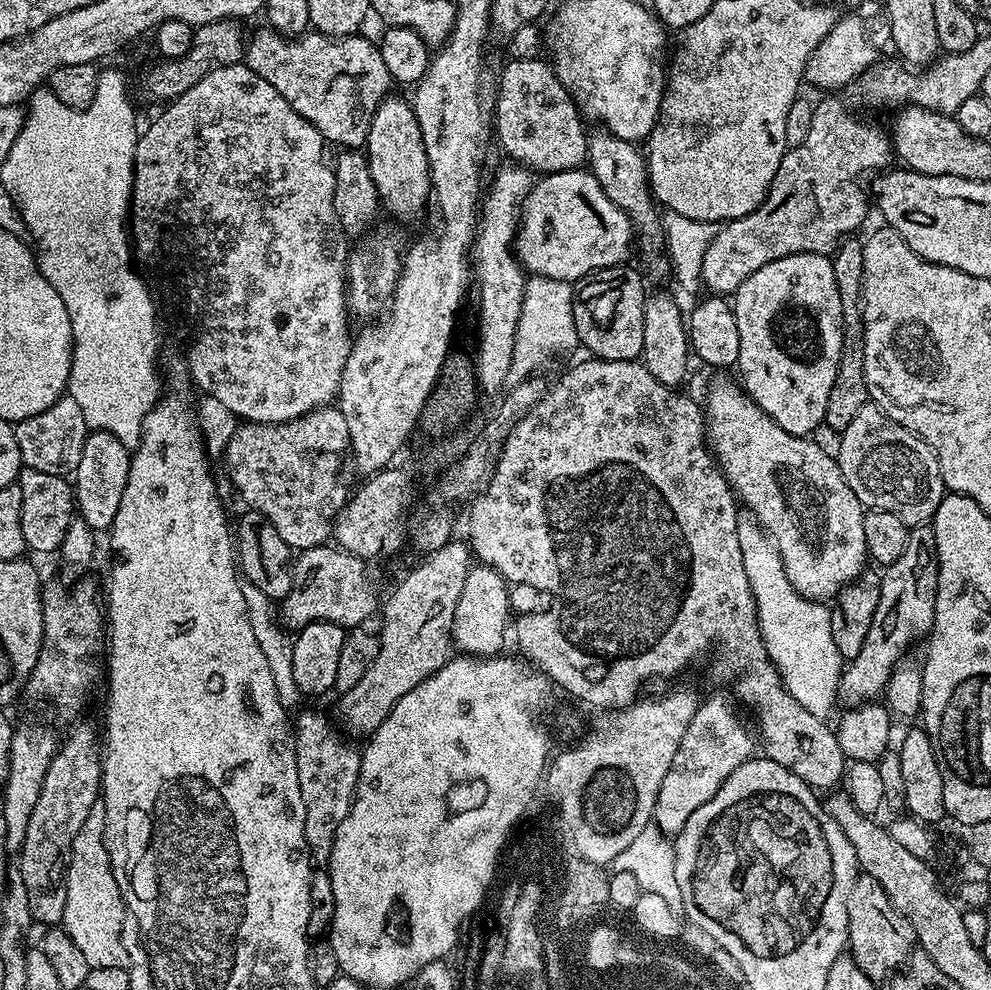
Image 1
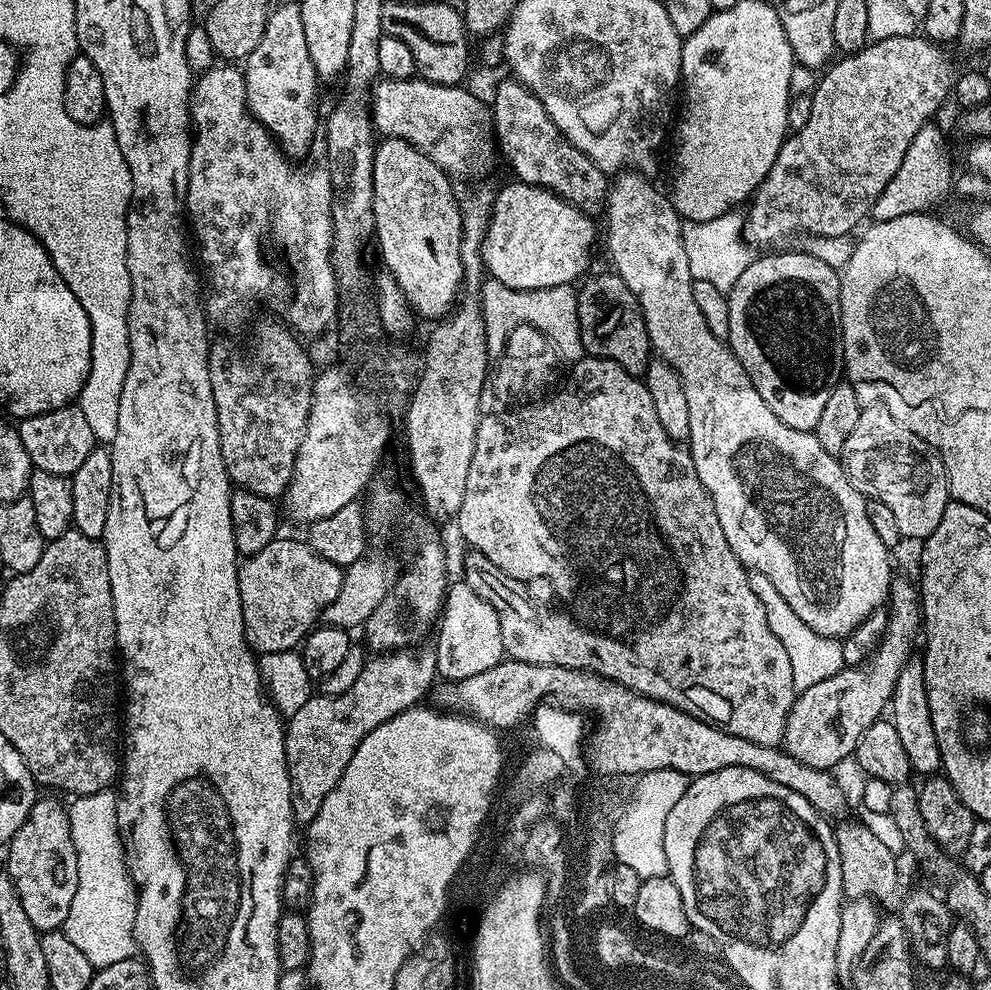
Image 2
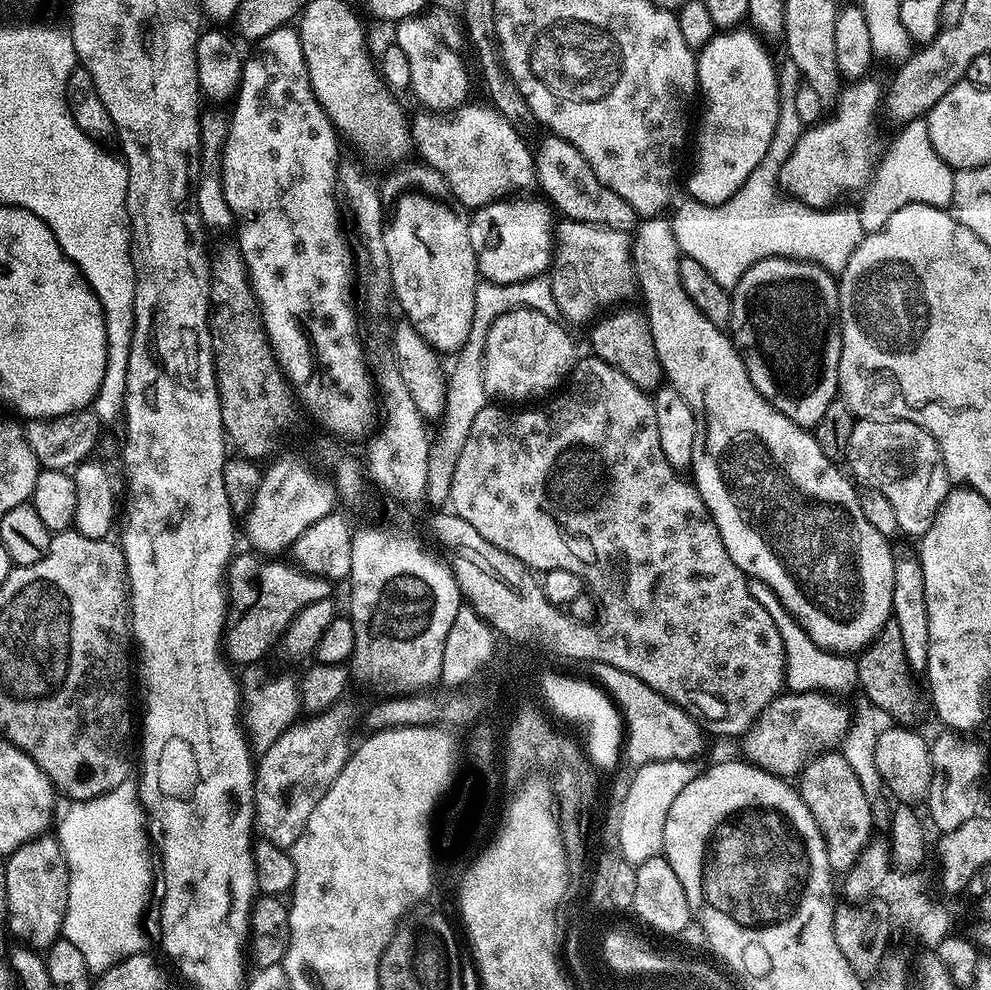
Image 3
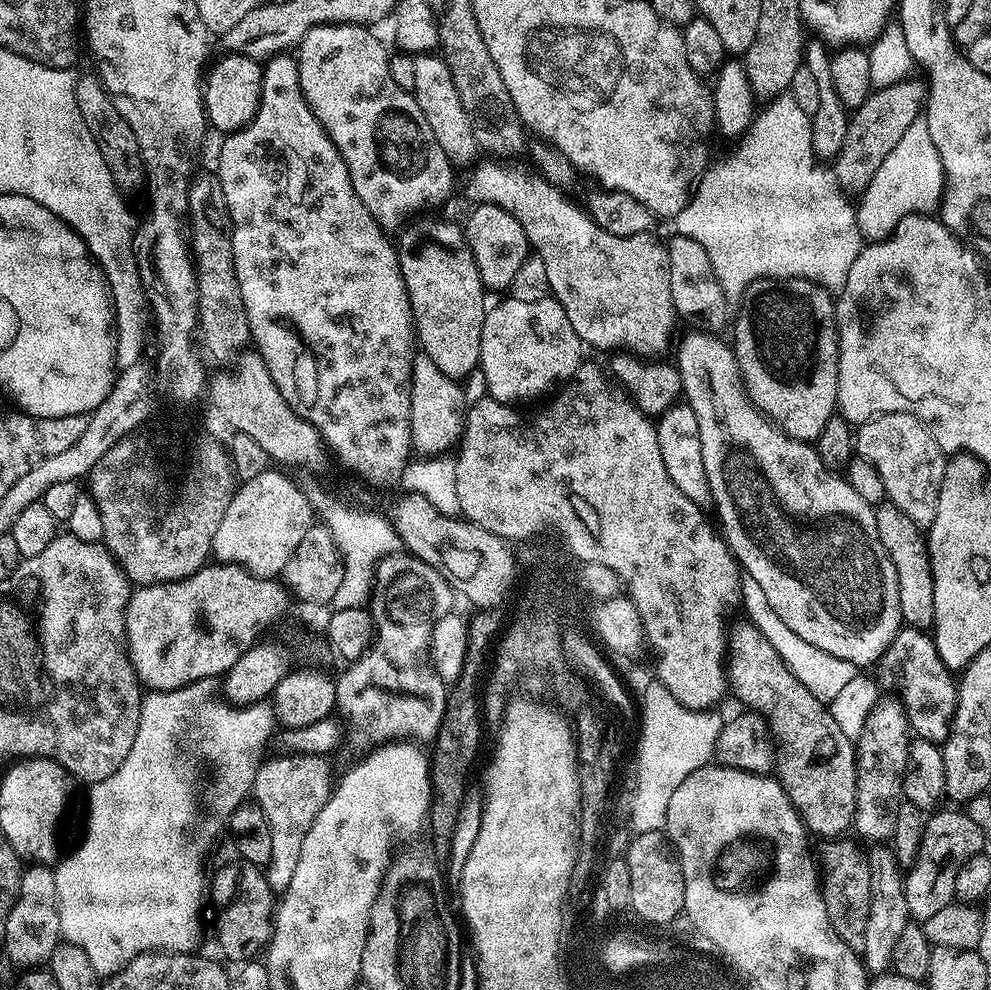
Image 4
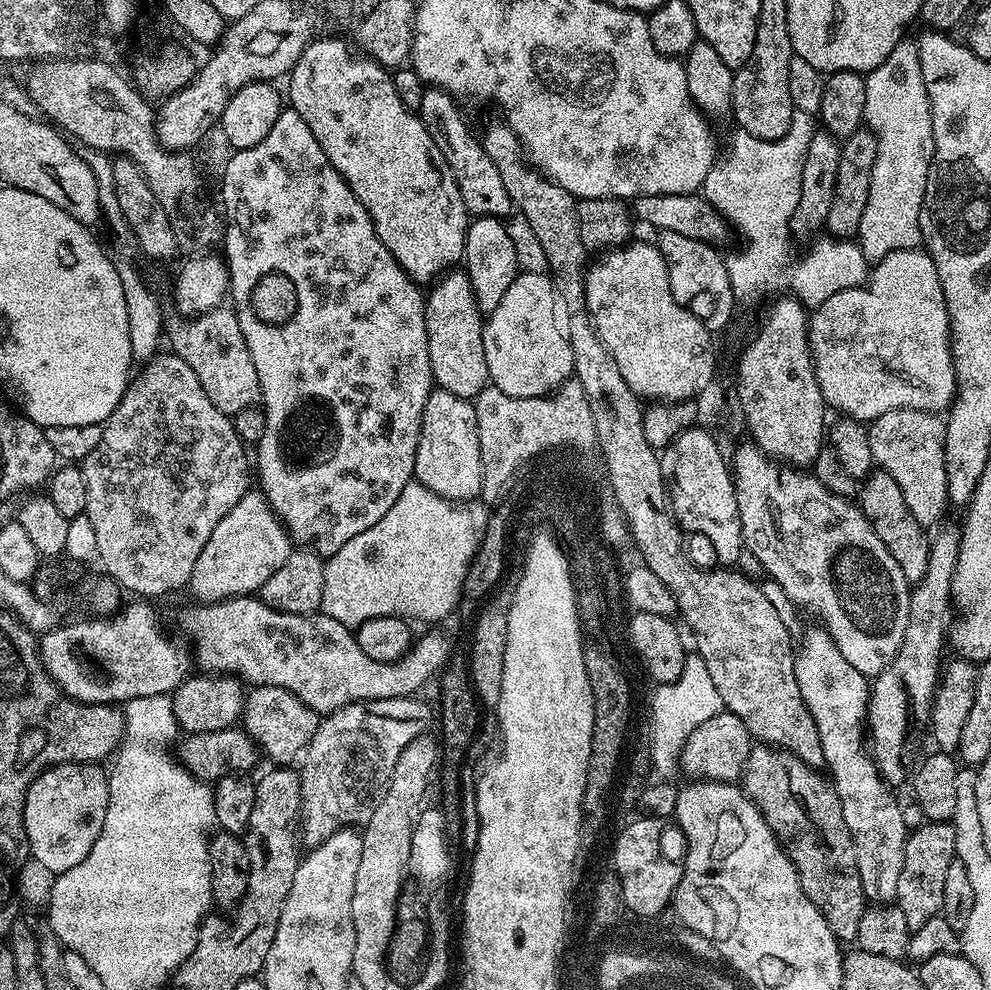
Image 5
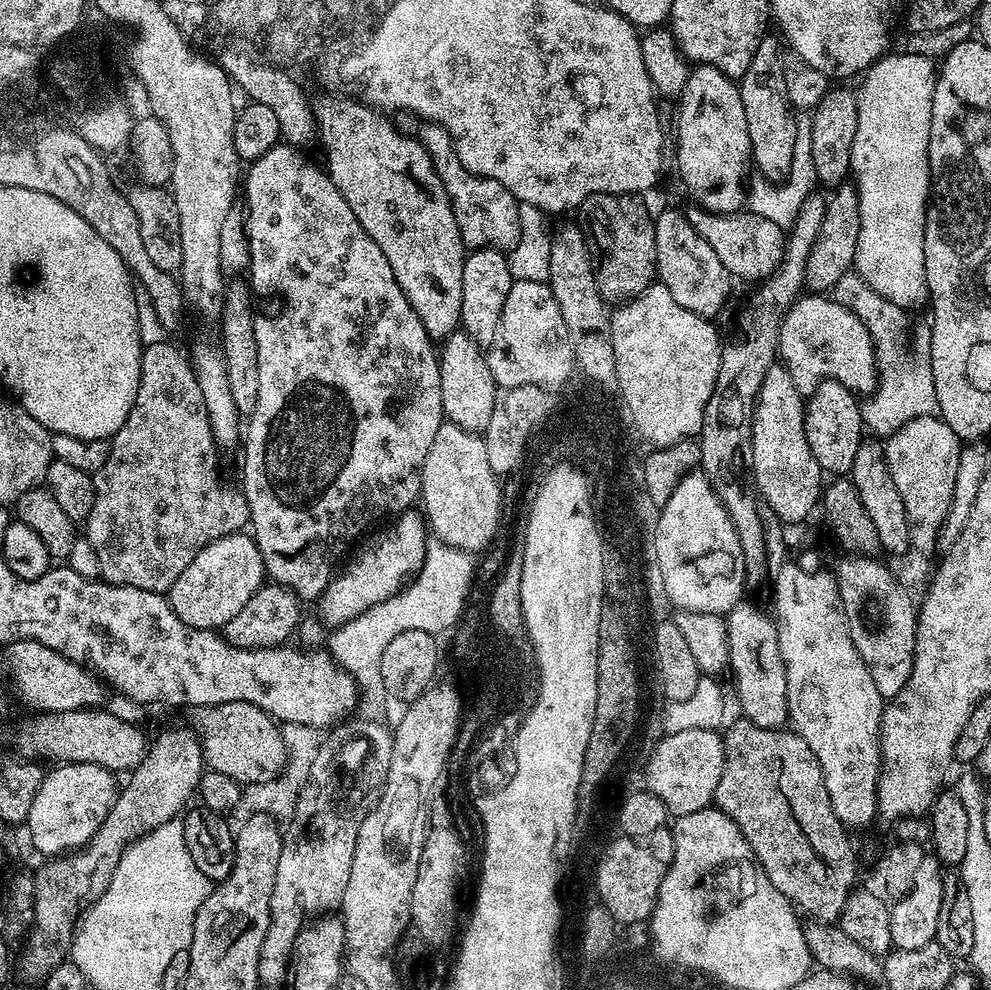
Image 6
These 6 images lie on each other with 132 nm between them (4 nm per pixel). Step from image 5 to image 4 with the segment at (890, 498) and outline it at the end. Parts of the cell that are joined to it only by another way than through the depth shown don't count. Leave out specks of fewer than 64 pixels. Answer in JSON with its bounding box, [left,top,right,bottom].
[875,502,934,629]

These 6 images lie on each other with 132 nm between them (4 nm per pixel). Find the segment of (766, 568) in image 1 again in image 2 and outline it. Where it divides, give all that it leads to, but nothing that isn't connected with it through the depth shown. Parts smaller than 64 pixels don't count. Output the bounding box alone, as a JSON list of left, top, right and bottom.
[748,571,845,689]

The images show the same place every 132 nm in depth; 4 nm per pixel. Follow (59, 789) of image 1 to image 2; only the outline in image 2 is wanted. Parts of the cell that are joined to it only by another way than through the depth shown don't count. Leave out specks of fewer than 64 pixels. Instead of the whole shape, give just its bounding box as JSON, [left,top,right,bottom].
[6,799,78,934]

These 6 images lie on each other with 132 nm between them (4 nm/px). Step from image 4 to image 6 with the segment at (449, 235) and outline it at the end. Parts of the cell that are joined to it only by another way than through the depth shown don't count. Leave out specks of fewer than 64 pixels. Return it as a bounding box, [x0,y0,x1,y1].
[438,330,497,433]

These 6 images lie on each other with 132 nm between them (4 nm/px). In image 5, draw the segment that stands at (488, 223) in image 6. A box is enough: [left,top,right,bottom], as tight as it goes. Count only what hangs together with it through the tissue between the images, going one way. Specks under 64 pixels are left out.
[418,86,513,217]

